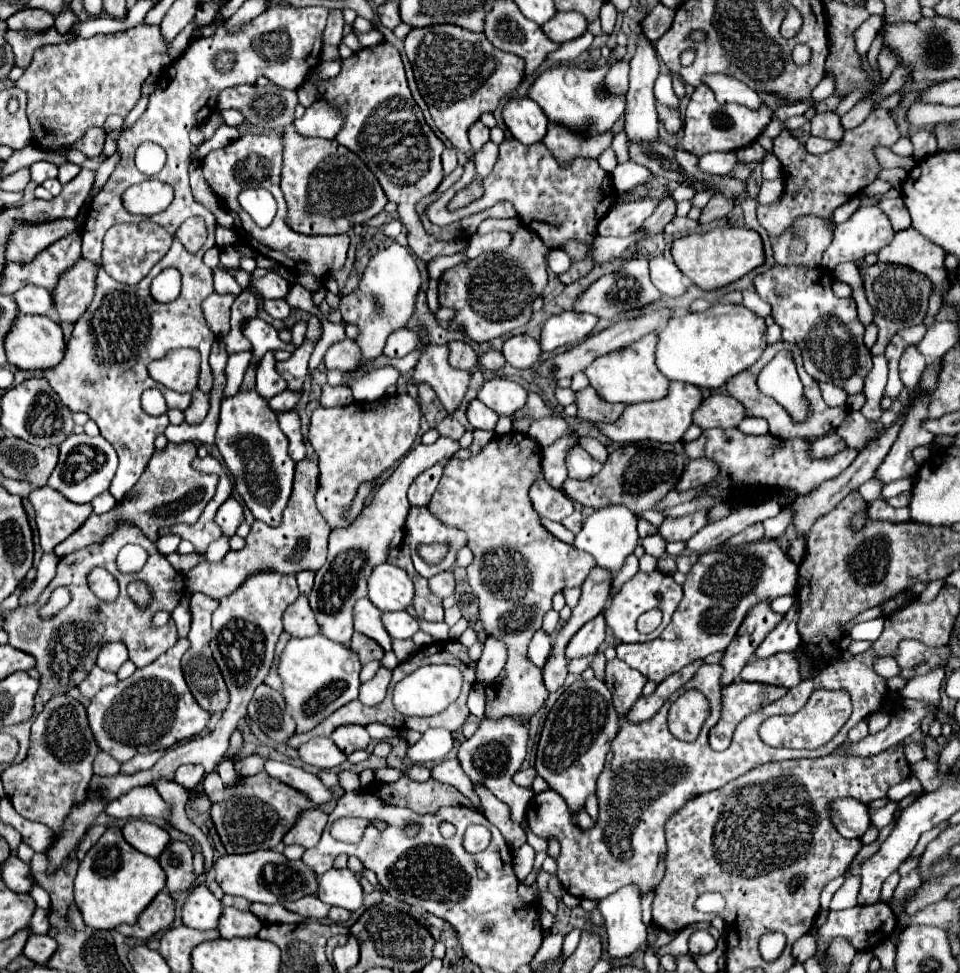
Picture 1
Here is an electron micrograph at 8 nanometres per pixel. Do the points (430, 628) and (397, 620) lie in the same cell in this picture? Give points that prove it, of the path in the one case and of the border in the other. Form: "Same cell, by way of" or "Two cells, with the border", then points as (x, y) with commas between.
Two cells, with the border (406, 610), (407, 613), (410, 613), (410, 615), (412, 615), (418, 621), (420, 630)

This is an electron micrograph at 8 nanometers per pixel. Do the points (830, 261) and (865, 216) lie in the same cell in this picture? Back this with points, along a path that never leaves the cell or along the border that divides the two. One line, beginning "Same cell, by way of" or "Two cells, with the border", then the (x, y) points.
Same cell, by way of (835, 251)

